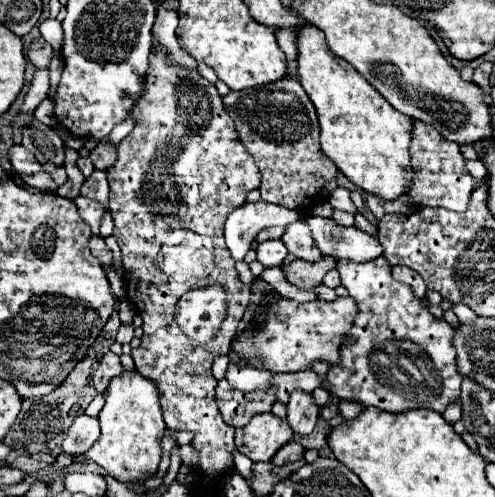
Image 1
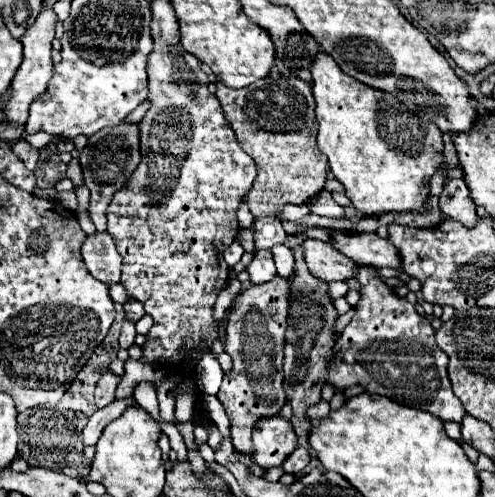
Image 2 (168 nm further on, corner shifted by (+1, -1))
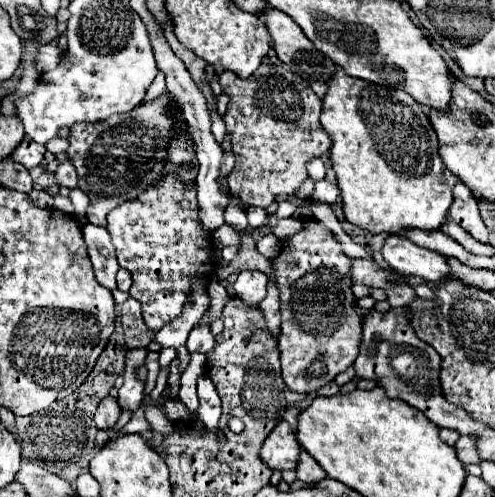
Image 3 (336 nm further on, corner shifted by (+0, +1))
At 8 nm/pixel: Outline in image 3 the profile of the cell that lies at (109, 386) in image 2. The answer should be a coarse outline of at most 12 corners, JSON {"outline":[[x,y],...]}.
{"outline":[[113,397],[99,403],[93,421],[97,429],[113,429],[121,415]]}

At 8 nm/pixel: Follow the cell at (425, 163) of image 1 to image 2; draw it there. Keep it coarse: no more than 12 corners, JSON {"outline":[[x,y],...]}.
{"outline":[[448,179],[438,205],[446,217],[476,225],[464,179]]}

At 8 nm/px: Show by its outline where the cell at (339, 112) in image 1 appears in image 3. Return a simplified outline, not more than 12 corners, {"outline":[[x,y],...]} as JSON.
{"outline":[[339,67],[323,99],[345,219],[439,231],[459,181],[425,109]]}

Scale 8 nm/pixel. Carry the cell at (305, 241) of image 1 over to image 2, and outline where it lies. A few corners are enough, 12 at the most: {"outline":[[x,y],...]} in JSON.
{"outline":[[320,239],[302,243],[308,271],[322,281],[346,281],[354,261]]}

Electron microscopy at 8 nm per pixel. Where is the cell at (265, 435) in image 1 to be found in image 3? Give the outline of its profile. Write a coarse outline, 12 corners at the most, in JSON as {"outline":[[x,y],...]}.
{"outline":[[279,421],[261,447],[277,471],[295,469],[301,445],[287,421]]}

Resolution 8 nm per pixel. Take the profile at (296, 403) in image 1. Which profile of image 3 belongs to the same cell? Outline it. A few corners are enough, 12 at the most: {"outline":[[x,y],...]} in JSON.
{"outline":[[305,219],[271,265],[281,375],[333,381],[359,355],[351,259]]}

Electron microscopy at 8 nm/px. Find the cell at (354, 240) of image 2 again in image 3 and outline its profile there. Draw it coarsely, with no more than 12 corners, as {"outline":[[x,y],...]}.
{"outline":[[387,237],[383,259],[427,283],[451,277],[447,257],[407,237]]}

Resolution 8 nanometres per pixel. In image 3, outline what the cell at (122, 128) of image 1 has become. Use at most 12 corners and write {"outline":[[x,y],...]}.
{"outline":[[159,71],[147,91],[145,101],[165,93],[165,75]]}

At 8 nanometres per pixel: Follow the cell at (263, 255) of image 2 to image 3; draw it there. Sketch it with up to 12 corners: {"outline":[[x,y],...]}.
{"outline":[[243,271],[235,295],[245,305],[259,305],[267,295],[261,271]]}

